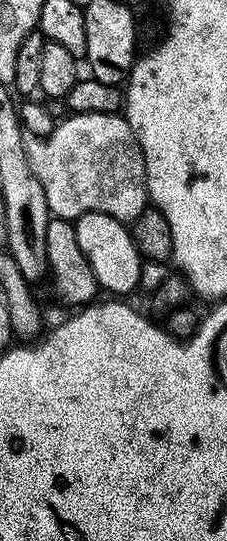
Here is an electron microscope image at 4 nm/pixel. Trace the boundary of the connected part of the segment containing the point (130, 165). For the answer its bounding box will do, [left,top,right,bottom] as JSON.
[21,114,149,225]

